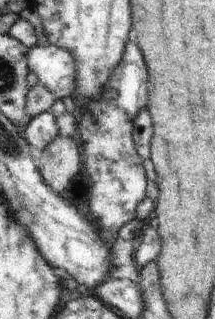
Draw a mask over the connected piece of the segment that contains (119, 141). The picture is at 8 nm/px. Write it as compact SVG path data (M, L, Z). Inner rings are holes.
M127 42L123 60L111 74L102 94L95 98L83 112L76 114L81 136L79 148L83 149L86 183L91 187L89 208L97 220L97 232L111 248L117 242L119 229L135 218L135 206L147 196L145 170L131 140L131 122L135 114L147 106L147 68L135 42Z

